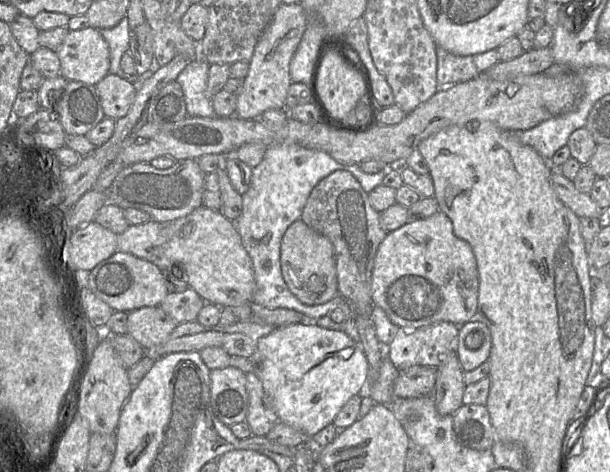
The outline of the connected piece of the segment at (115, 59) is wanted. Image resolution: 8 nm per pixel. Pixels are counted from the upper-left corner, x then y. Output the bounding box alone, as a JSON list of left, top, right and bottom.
[98,16,140,84]

